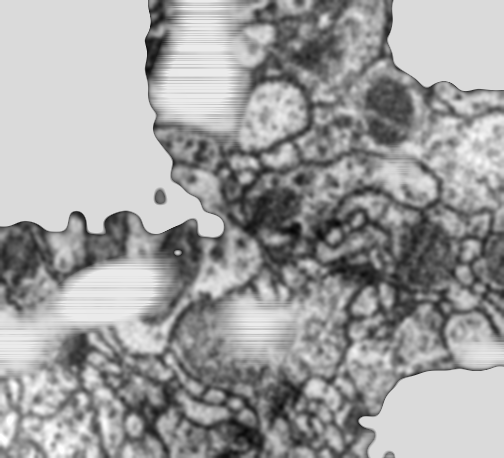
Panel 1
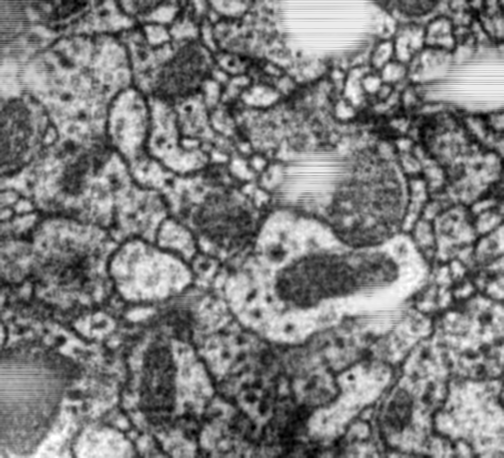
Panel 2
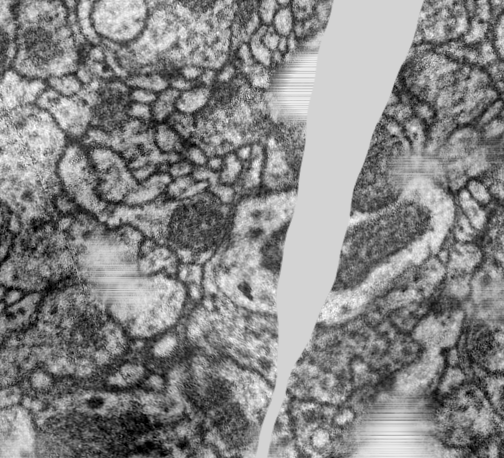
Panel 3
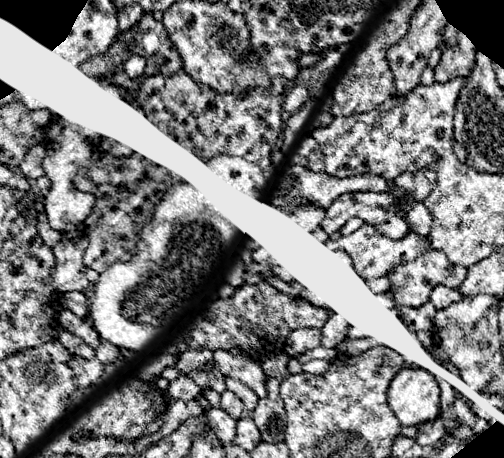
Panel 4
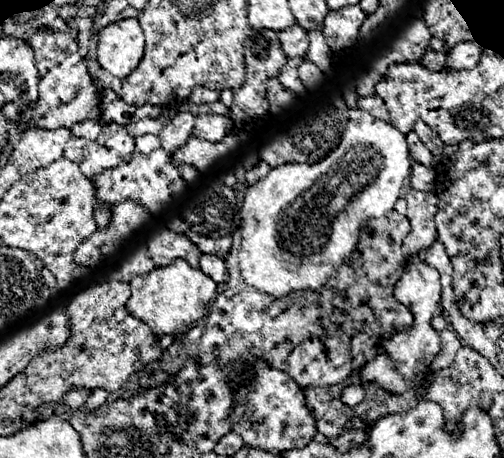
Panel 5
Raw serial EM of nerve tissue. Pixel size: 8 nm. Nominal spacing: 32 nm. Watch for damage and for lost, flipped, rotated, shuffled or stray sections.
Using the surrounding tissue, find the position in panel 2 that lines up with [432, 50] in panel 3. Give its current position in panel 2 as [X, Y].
[459, 114]

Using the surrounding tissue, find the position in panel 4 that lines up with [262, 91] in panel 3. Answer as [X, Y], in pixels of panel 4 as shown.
[225, 351]

